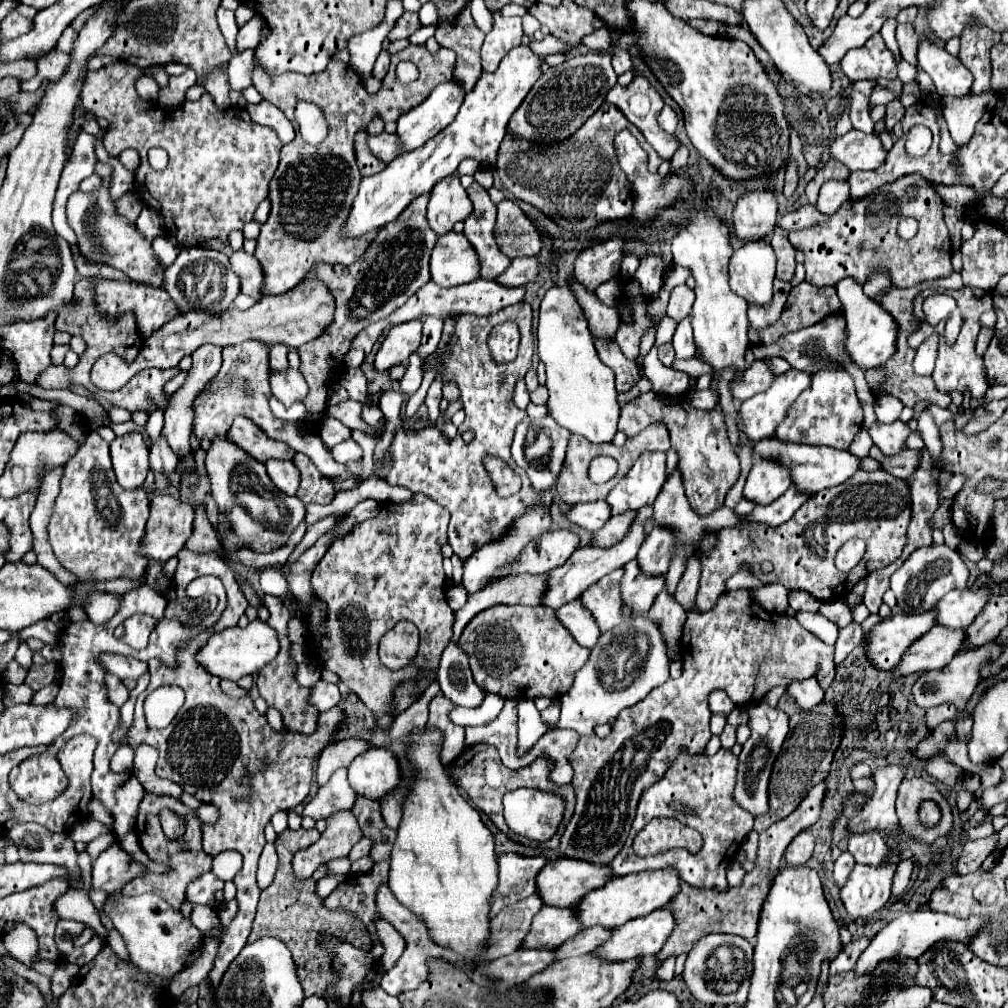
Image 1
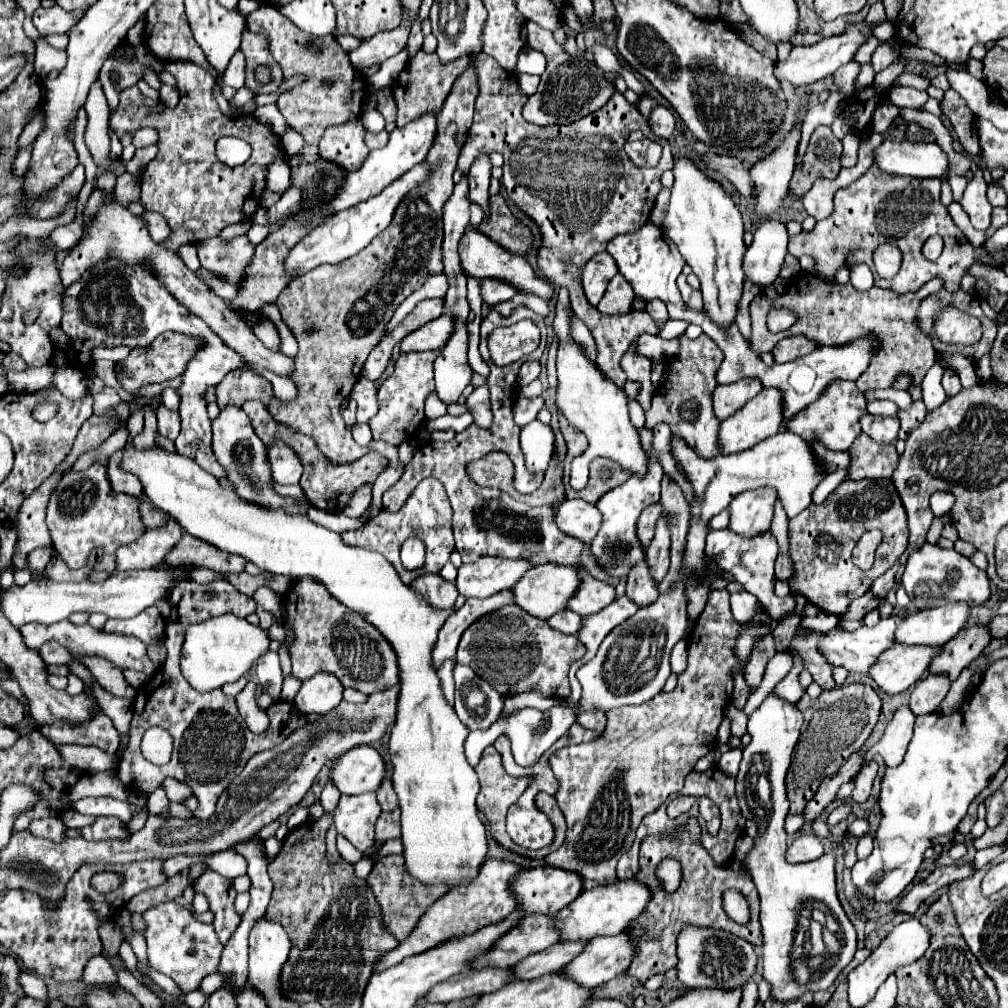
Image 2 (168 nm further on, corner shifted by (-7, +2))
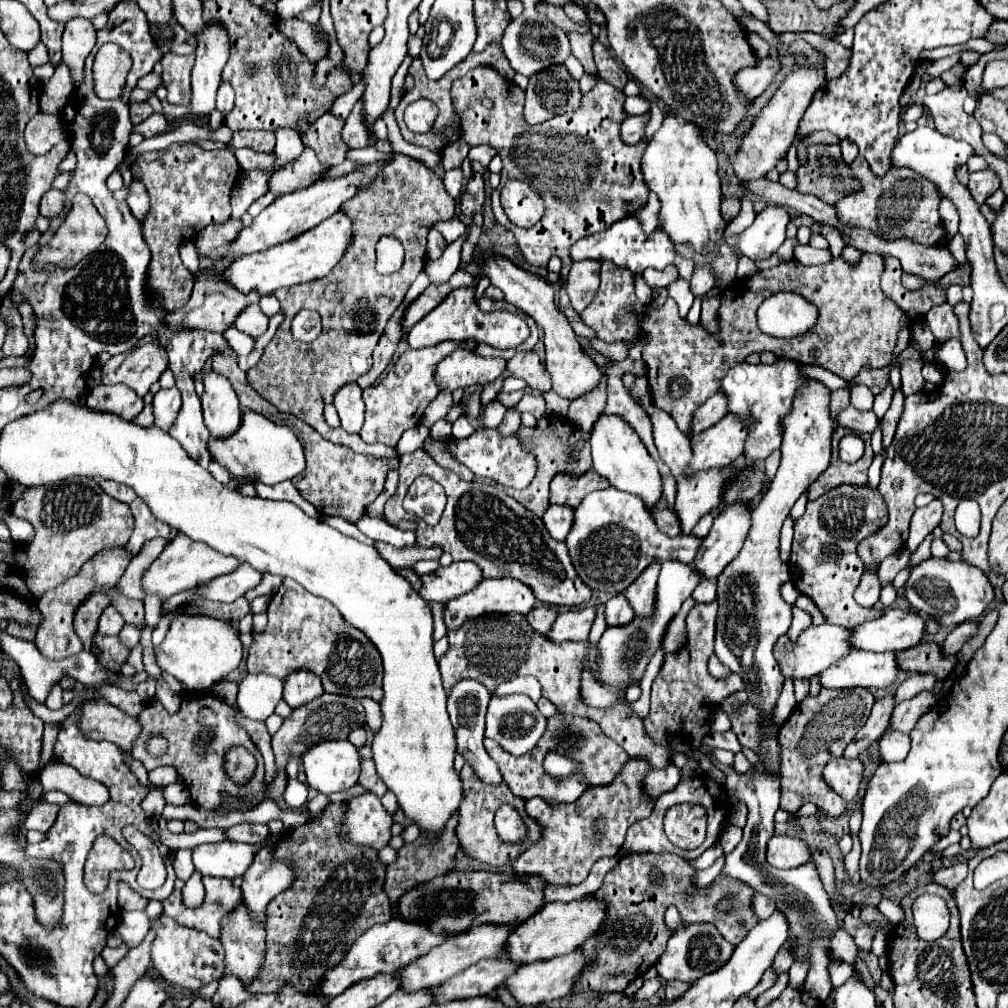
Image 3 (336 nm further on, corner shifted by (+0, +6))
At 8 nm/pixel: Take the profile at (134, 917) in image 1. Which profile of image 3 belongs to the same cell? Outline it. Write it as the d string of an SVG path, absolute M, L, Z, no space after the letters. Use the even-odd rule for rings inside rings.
M165 915L151 919L151 931L155 931L155 939L151 943L151 963L163 979L187 989L199 989L201 985L223 977L223 945L219 939L185 925L177 925L177 921Z

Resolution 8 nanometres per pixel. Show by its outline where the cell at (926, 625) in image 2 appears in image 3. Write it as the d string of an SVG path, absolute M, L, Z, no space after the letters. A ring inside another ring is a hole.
M887 609L879 619L853 627L851 643L863 651L891 651L901 653L913 645L919 645L925 635L927 621L913 611Z

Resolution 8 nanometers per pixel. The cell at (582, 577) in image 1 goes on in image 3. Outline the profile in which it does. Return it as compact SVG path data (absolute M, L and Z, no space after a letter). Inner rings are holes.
M497 577L497 579L485 579L479 587L475 587L473 591L455 597L451 601L447 601L447 609L445 609L445 625L449 631L461 627L461 623L465 623L467 619L479 617L483 613L529 613L531 609L535 609L537 599L533 597L533 591L529 589L529 585L513 579L513 577Z

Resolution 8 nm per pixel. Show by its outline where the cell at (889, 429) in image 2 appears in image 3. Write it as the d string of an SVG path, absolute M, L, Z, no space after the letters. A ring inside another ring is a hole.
M851 405L839 413L839 425L855 433L873 433L879 427L879 419L873 411L859 411Z

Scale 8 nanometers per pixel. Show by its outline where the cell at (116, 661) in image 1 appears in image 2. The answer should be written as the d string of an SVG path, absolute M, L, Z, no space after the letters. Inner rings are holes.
M68 619L60 621L60 623L52 623L52 625L40 625L40 623L26 623L20 627L24 641L28 643L28 647L32 649L40 649L42 643L54 639L58 643L62 643L64 647L72 649L72 653L76 655L100 655L106 657L108 661L112 661L116 667L120 669L136 669L142 671L144 675L152 677L156 673L156 665L148 659L146 655L146 645L142 641L138 641L136 637L130 635L118 635L118 633L104 633L104 631L96 631L92 629L88 623L84 625L74 625Z

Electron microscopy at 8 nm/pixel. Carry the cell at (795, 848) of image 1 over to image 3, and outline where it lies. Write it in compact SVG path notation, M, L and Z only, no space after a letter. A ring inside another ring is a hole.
M773 837L767 845L767 861L777 869L791 869L811 859L811 847L801 837Z

